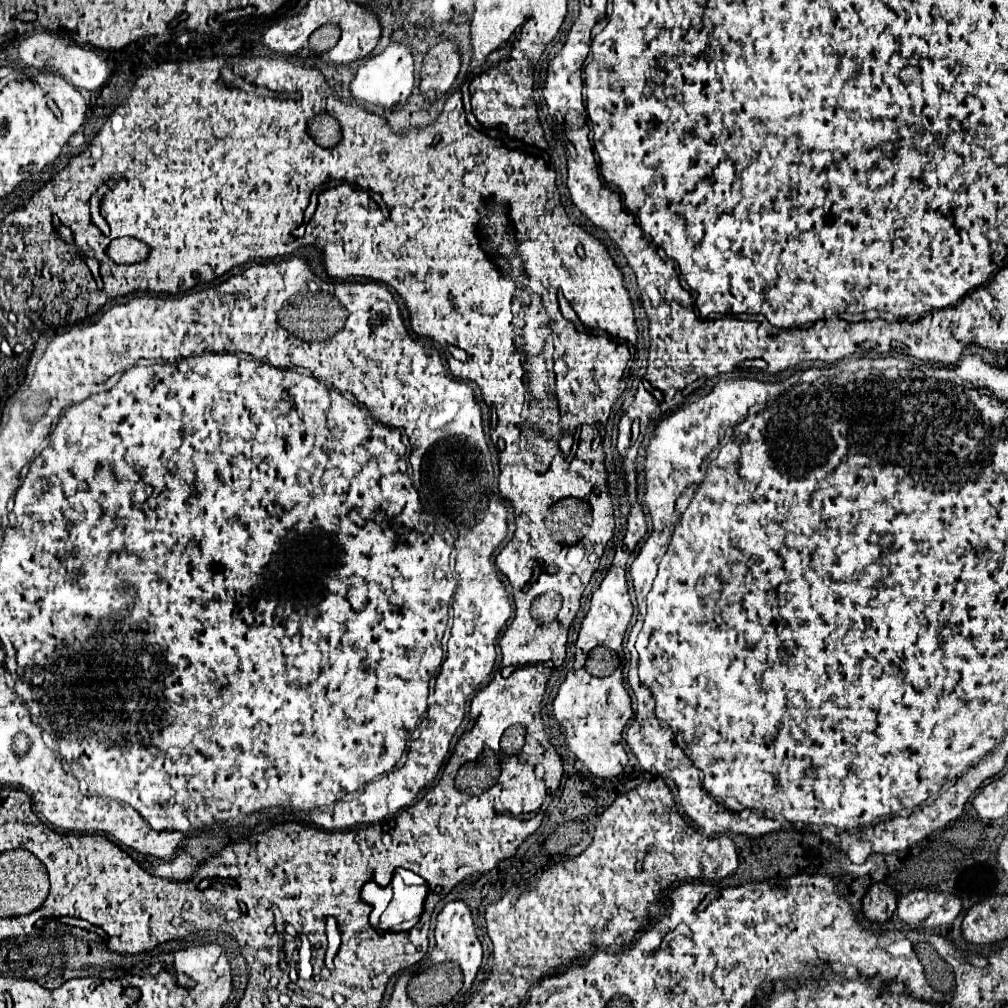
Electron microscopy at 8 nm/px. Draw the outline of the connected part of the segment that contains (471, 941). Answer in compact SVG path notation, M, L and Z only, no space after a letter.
M460 900L458 902L448 902L436 918L434 936L436 936L436 948L430 954L430 964L456 962L464 972L463 986L458 996L463 995L471 988L483 959L482 944L476 936L476 928L474 928L474 920L472 920L472 912L470 912L468 904L464 904Z

